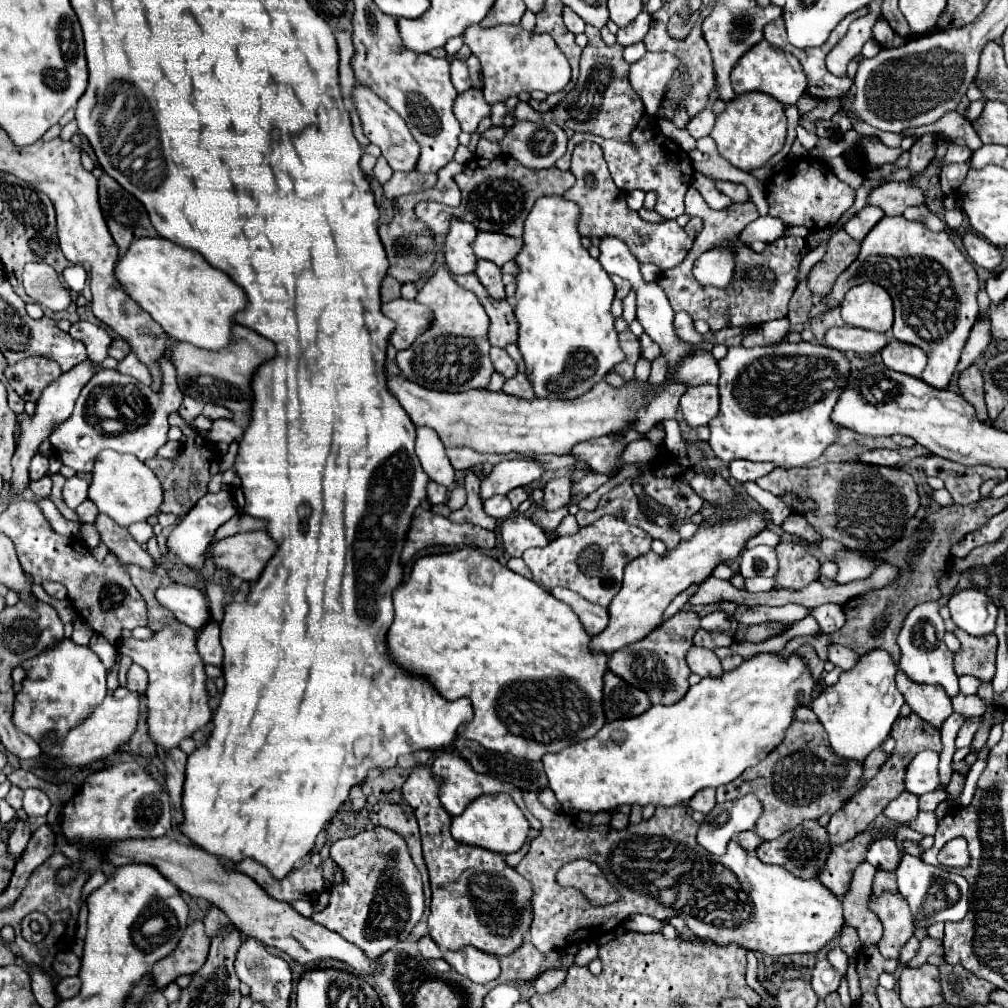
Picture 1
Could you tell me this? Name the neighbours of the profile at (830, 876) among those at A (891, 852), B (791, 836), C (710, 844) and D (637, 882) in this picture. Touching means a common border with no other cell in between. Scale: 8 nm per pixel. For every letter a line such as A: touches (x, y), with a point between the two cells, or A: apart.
A: touches (867, 849)
B: touches (824, 863)
C: apart
D: touches (827, 889)

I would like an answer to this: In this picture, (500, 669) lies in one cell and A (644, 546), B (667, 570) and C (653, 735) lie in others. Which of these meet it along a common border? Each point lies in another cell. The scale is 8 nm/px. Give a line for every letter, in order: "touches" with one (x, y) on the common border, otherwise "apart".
A: touches (540, 585)
B: touches (598, 651)
C: touches (574, 743)

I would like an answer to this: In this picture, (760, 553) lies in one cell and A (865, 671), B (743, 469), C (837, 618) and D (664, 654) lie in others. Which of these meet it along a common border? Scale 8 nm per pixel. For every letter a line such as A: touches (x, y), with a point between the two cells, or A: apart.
A: apart
B: apart
C: apart
D: apart

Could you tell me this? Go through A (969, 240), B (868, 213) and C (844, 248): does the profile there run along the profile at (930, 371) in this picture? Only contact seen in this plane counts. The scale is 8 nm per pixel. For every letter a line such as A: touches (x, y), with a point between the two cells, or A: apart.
A: touches (972, 261)
B: touches (872, 228)
C: touches (842, 273)

